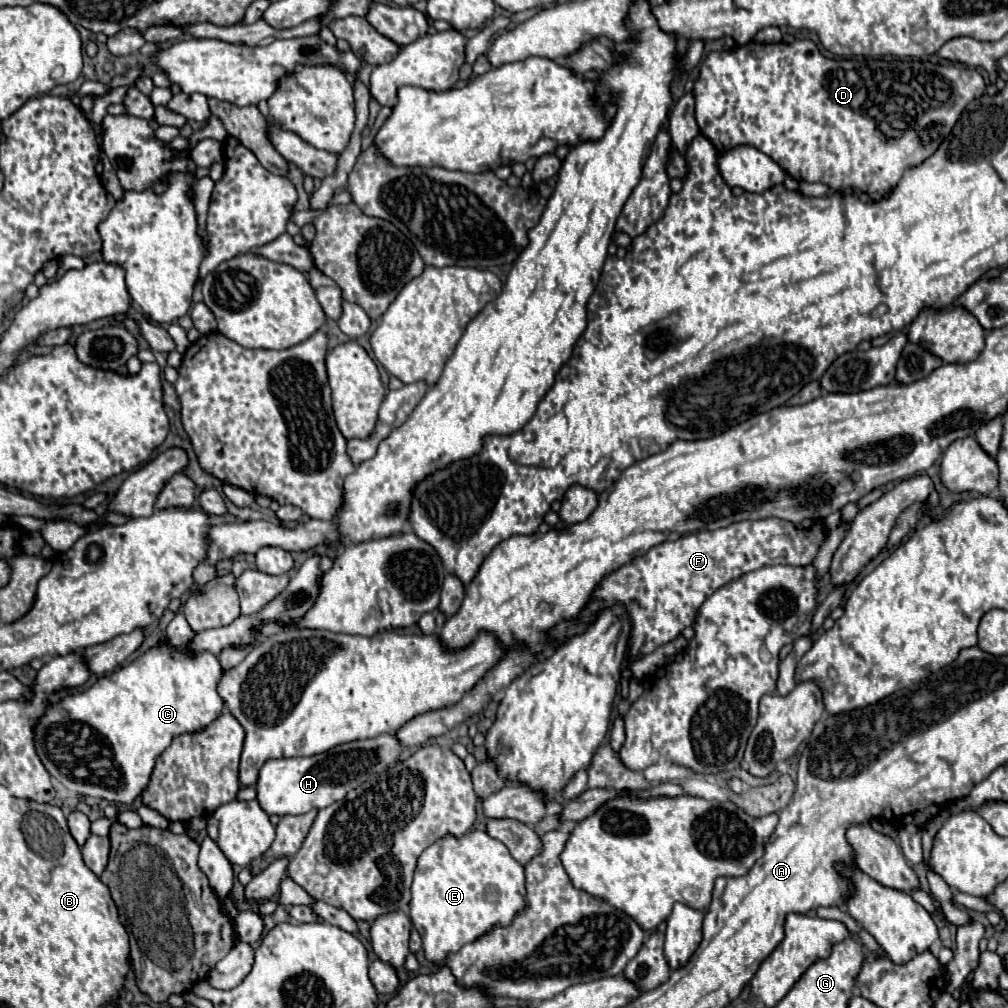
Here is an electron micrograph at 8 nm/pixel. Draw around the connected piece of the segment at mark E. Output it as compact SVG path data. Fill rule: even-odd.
M487 818L487 832L471 830L461 838L443 836L425 848L417 858L409 902L409 916L421 934L425 958L443 966L449 952L461 950L497 924L509 926L513 916L527 906L521 864L527 864L539 852L541 838L533 828L511 818Z

